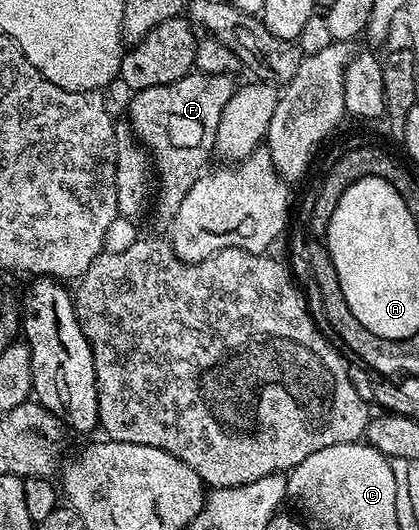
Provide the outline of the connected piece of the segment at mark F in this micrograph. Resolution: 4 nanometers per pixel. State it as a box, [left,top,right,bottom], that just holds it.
[128,72,235,224]

